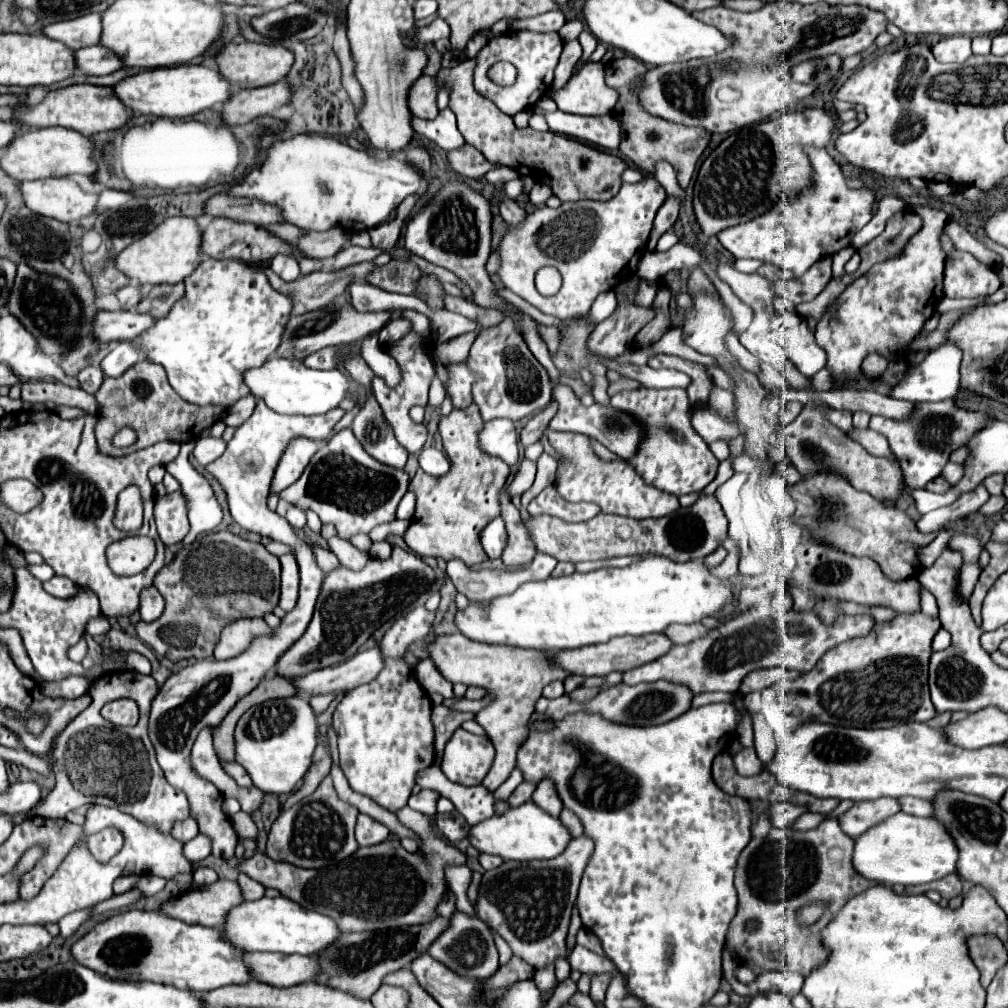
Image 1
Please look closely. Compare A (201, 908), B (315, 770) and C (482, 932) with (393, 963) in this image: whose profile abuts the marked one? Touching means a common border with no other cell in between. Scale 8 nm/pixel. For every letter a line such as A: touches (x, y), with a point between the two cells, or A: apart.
A: apart
B: apart
C: touches (439, 934)

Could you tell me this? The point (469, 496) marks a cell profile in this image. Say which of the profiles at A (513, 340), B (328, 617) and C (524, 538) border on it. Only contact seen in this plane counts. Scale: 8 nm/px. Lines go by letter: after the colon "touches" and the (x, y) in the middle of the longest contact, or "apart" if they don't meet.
A: touches (479, 412)
B: touches (412, 551)
C: touches (499, 501)

